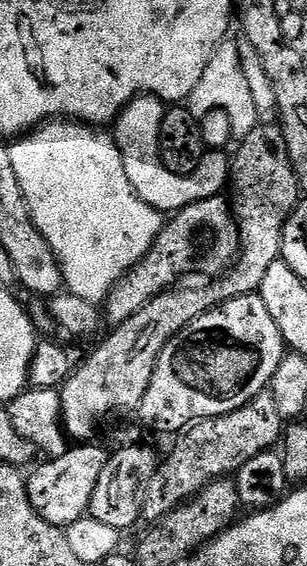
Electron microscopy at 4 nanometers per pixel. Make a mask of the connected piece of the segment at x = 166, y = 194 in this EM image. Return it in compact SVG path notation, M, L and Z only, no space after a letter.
M150 94L136 96L114 121L113 139L123 159L123 174L127 178L130 191L136 192L144 203L150 208L155 208L160 214L174 214L180 212L182 208L188 208L190 204L220 195L228 187L231 179L232 161L226 151L211 150L204 155L198 170L192 176L174 176L161 162L159 134L154 127L147 128L144 132L131 132L127 136L127 131L134 126L135 120L142 118L143 108L160 107L160 104L161 101L157 96Z

